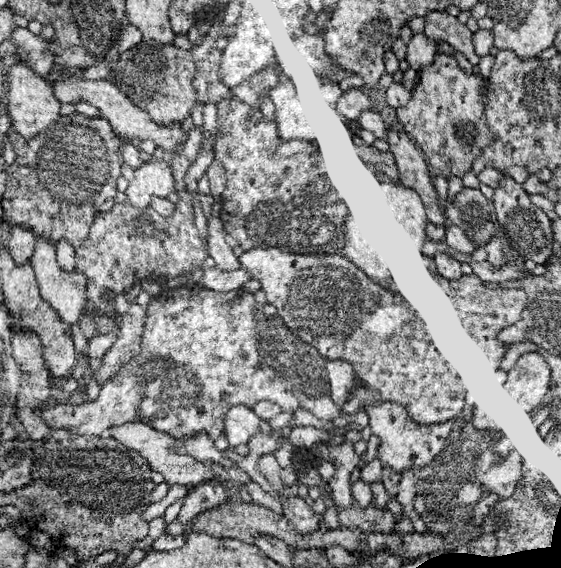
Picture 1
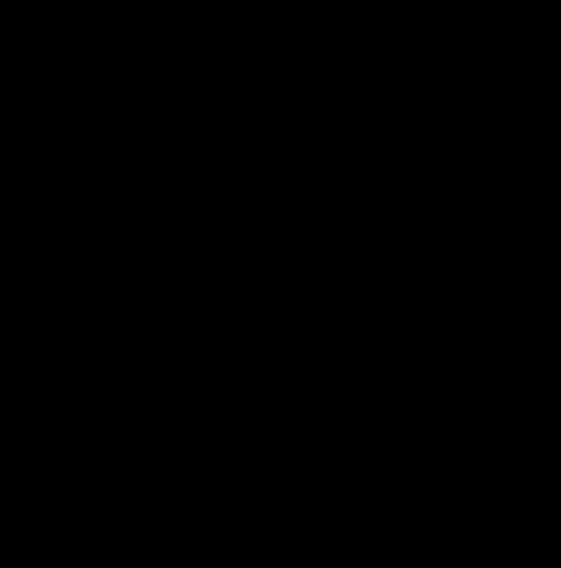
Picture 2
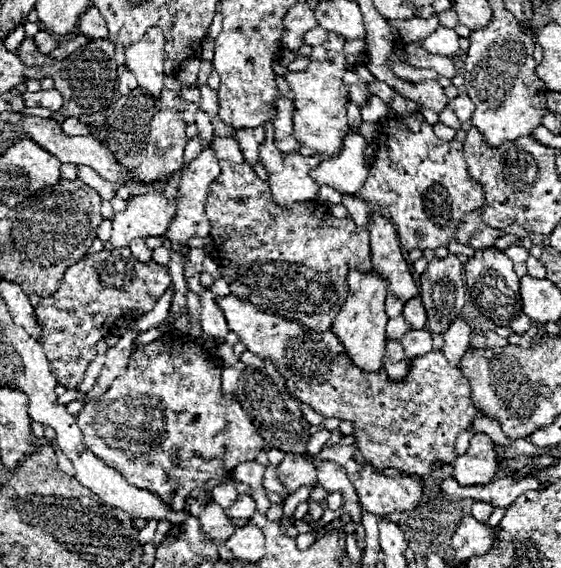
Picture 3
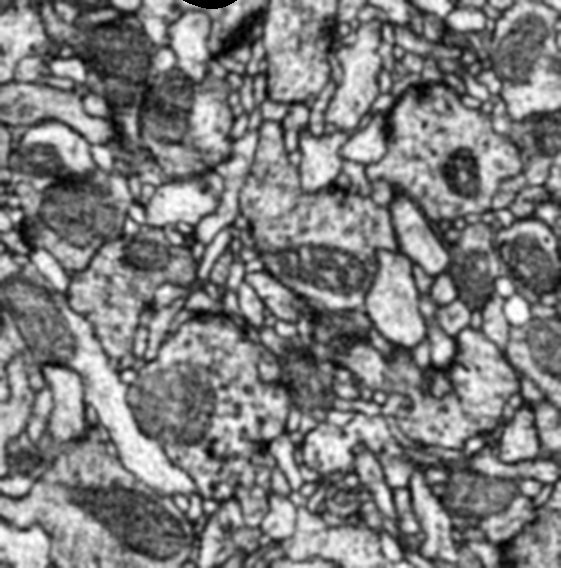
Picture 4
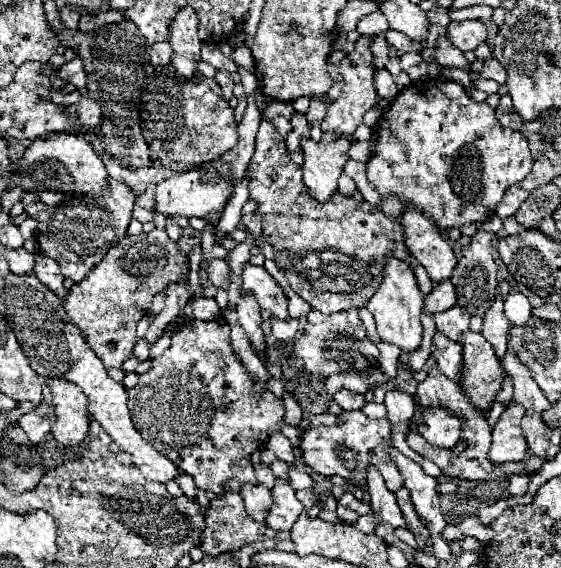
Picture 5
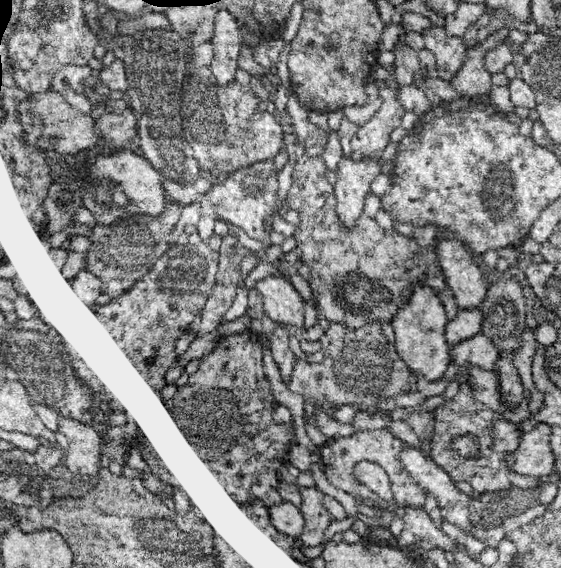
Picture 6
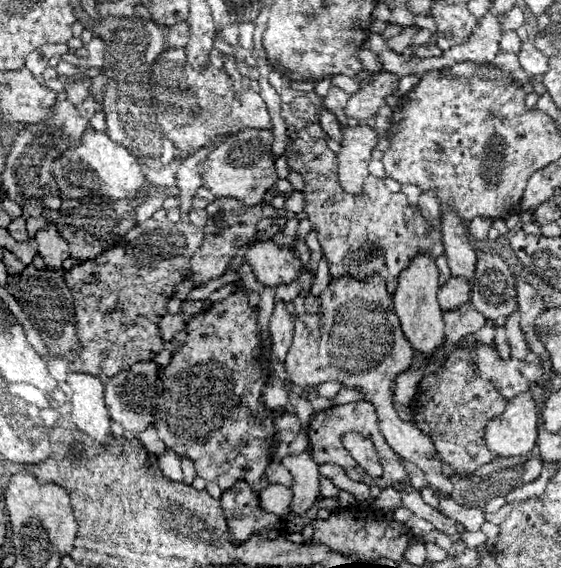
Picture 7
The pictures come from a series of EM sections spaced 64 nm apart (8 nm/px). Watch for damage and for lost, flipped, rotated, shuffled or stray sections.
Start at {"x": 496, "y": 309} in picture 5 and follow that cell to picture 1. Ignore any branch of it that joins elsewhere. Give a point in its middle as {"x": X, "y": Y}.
{"x": 495, "y": 260}

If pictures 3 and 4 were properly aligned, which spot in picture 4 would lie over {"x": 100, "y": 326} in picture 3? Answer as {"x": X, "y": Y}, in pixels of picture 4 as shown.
{"x": 142, "y": 301}

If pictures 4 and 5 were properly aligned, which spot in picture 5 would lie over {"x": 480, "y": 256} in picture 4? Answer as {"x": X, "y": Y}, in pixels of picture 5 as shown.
{"x": 481, "y": 259}

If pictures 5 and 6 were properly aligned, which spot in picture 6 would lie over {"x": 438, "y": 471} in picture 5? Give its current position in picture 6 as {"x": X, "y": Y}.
{"x": 467, "y": 484}

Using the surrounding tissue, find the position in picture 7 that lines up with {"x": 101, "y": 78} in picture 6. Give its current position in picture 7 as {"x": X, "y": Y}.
{"x": 75, "y": 57}

